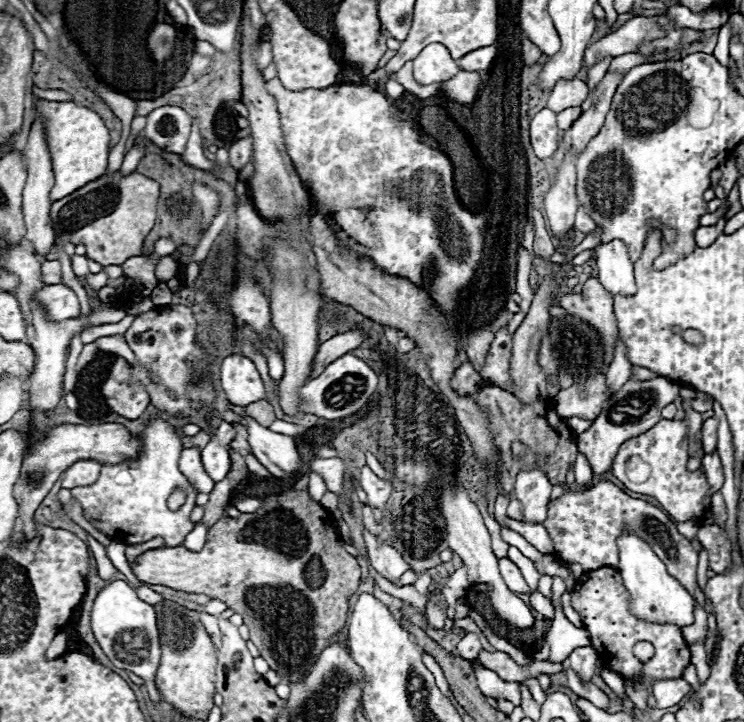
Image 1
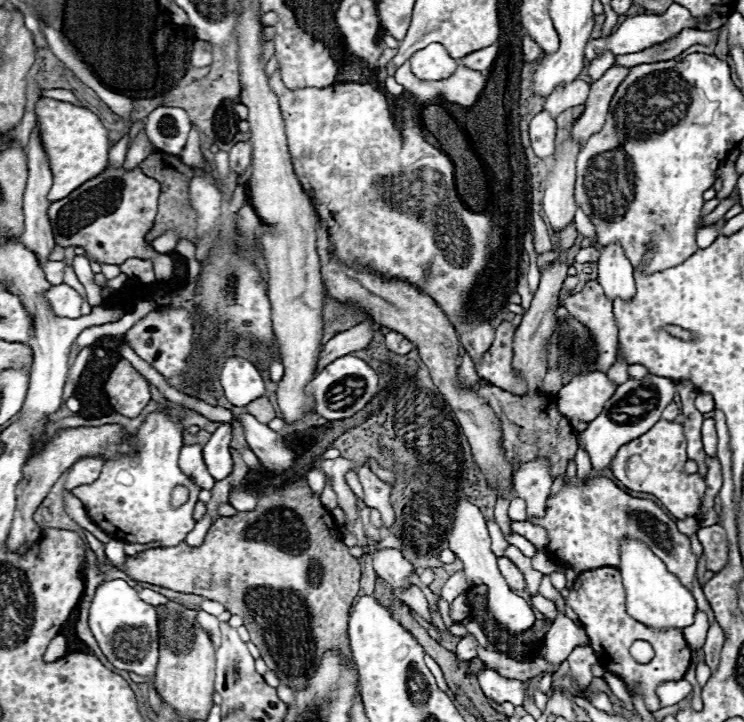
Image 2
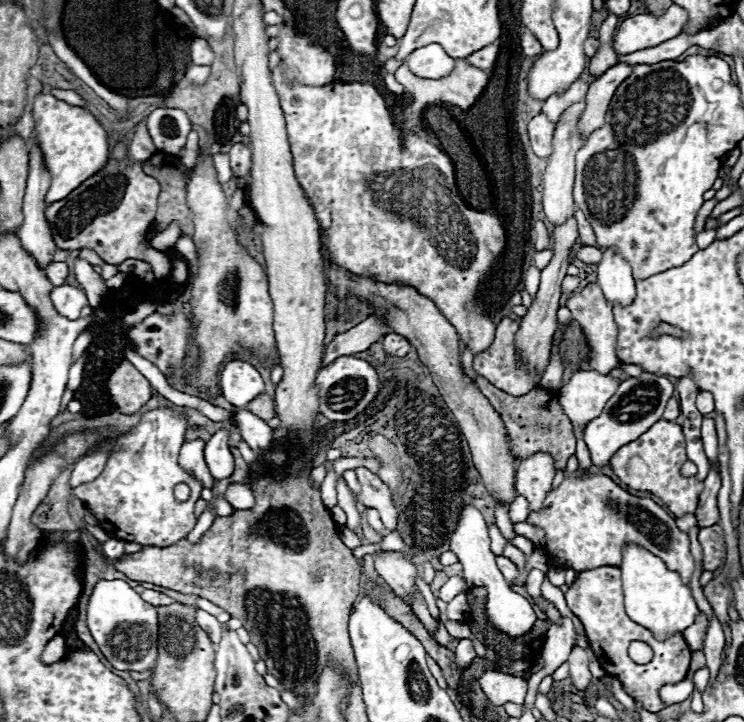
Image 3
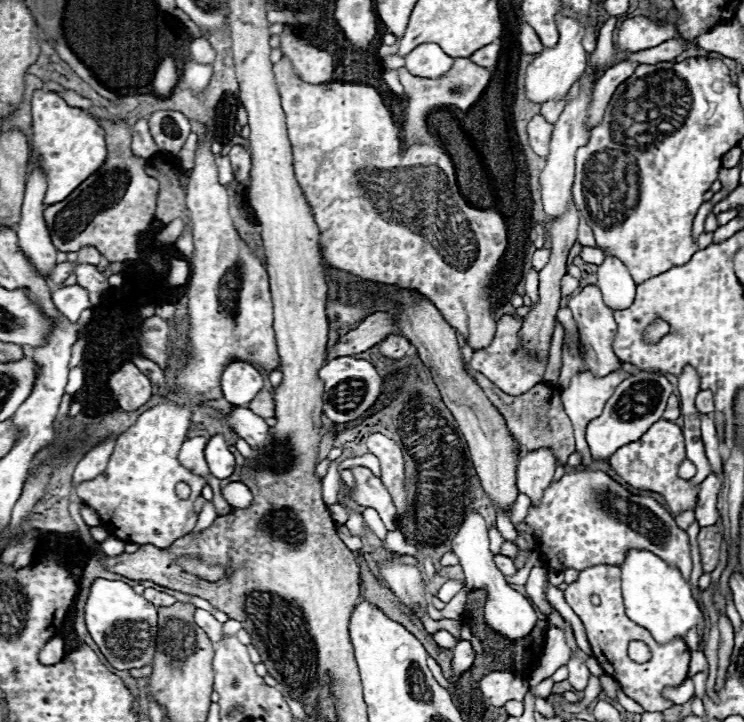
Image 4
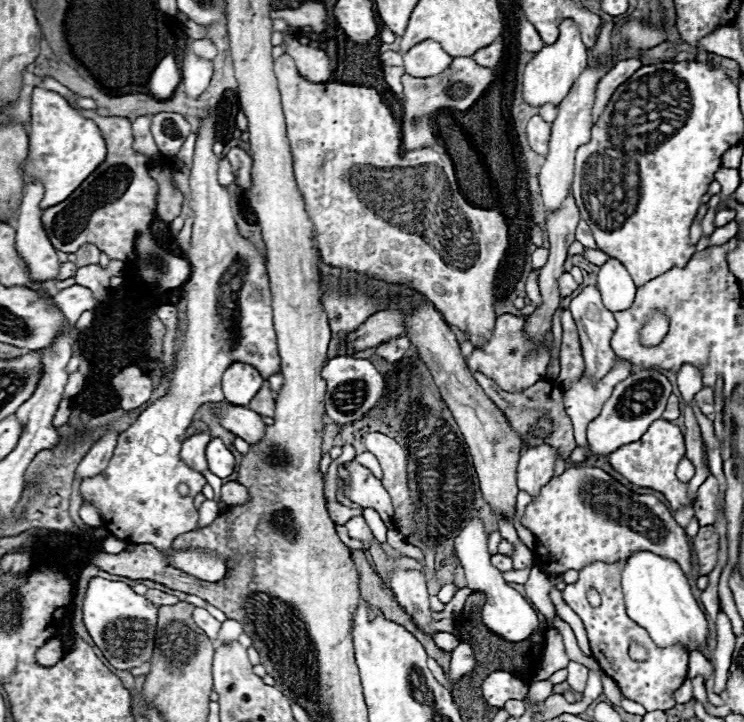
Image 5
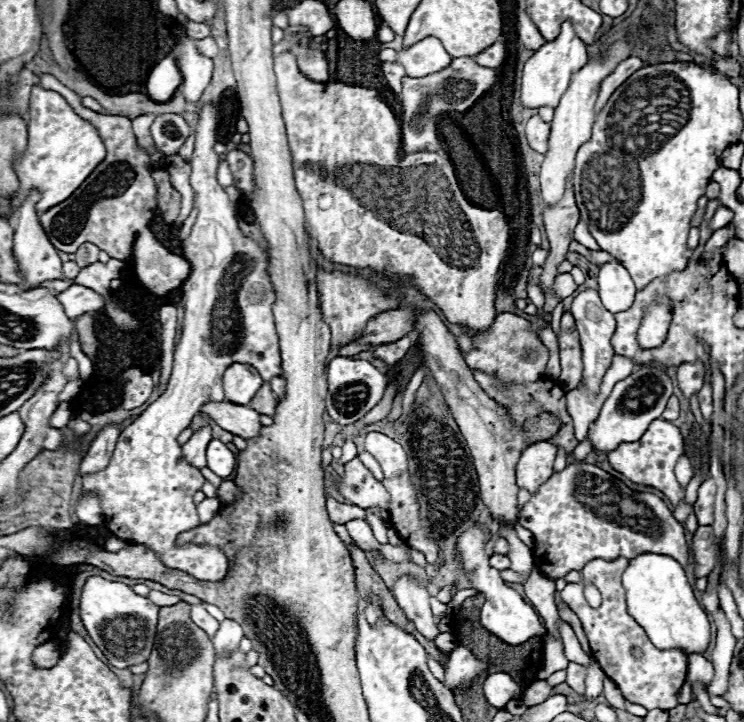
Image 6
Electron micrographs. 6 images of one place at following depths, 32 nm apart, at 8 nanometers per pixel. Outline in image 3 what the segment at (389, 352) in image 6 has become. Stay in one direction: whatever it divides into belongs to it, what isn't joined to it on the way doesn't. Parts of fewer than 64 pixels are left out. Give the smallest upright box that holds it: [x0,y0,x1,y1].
[384,332,410,356]

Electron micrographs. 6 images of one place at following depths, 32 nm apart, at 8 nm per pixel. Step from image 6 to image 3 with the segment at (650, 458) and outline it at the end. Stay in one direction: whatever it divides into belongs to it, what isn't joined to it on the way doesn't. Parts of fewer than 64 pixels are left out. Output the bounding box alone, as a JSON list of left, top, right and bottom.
[612,420,704,518]

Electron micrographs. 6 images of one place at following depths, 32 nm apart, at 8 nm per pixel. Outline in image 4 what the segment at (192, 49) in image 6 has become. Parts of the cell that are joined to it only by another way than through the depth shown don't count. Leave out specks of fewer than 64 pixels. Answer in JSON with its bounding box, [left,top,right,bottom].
[184,58,212,92]

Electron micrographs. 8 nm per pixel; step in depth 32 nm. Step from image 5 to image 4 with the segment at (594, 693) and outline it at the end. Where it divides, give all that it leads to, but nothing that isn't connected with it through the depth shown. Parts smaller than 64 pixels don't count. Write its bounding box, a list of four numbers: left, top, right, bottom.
[582,676,600,706]

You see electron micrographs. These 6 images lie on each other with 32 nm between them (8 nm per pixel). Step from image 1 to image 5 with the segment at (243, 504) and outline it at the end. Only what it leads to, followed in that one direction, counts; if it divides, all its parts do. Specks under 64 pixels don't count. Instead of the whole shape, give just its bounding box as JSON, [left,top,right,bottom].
[222,482,250,506]

